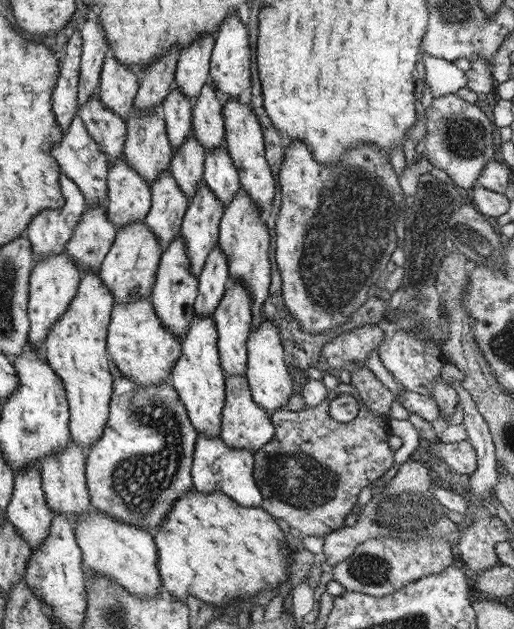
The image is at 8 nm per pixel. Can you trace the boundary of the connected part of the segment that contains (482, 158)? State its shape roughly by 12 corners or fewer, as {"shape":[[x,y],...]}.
{"shape":[[455,94],[425,110],[421,152],[471,192],[493,156],[493,126]]}

